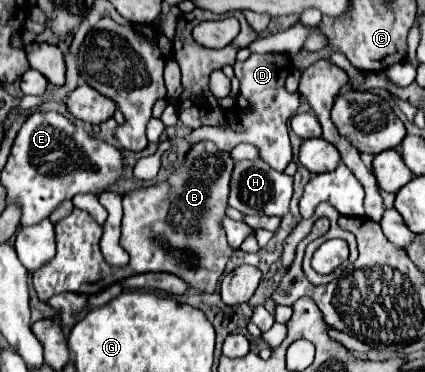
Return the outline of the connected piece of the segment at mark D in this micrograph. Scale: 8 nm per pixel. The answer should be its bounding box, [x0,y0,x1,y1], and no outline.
[189,52,299,170]

